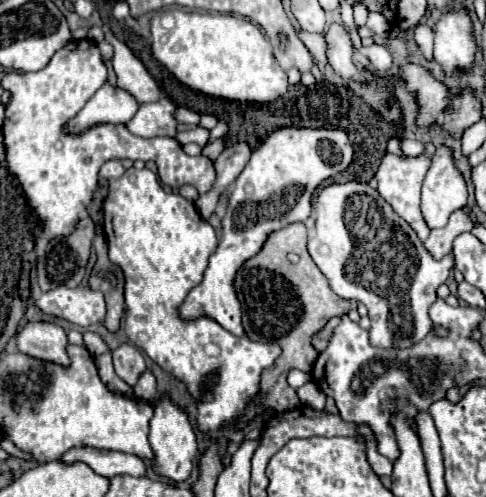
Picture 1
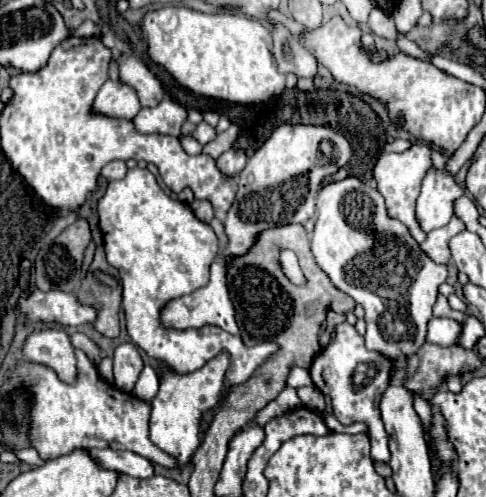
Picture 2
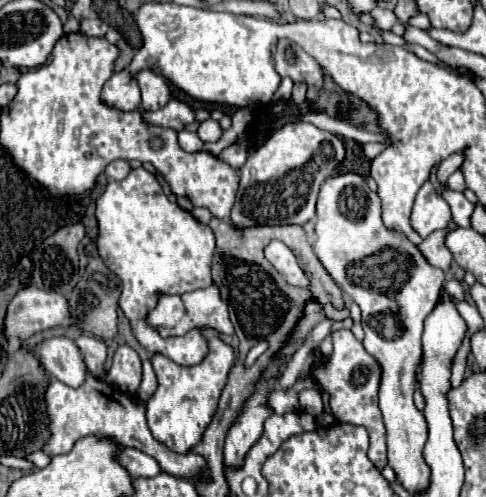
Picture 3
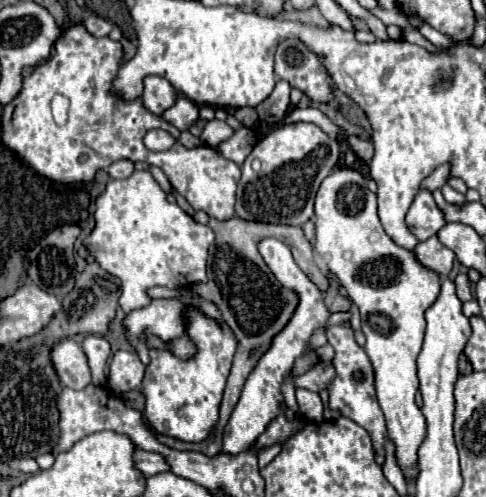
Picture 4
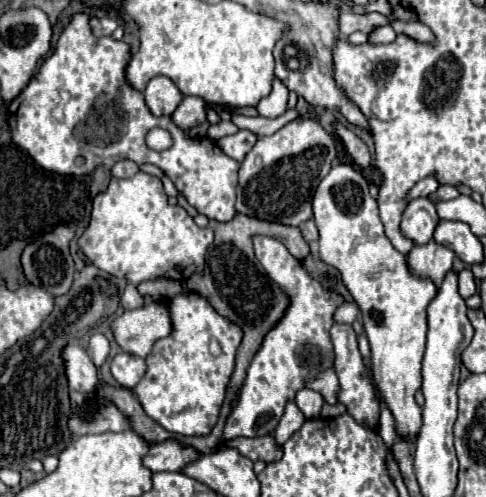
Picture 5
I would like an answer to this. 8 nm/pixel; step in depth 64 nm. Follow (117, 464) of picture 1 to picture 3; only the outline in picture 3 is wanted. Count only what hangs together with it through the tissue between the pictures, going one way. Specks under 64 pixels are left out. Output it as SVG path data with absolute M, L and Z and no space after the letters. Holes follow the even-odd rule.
M122 448L116 454L116 460L120 464L124 464L124 468L128 470L128 474L132 478L152 478L162 472L158 462L152 456L140 452L140 450L134 450L134 448Z

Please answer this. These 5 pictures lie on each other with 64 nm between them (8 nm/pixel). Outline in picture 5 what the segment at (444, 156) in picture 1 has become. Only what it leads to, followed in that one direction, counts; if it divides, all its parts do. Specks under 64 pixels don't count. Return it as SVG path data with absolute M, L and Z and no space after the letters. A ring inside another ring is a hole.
M420 196L408 204L402 214L402 232L416 244L426 244L432 240L436 224L440 222L434 202L428 196Z

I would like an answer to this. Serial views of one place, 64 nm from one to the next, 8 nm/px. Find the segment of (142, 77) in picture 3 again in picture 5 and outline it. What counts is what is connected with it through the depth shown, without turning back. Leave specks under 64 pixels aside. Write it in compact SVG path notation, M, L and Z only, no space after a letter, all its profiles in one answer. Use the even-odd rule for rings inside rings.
M156 76L148 82L144 90L146 106L154 116L170 116L182 100L182 92L176 84L164 76Z

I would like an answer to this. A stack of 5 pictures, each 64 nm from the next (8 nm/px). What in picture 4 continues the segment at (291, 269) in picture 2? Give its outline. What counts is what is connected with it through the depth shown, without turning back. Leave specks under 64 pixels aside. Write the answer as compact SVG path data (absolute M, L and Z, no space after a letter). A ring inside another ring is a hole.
M266 238L266 240L262 240L262 242L258 244L258 248L260 248L262 258L266 260L266 264L270 266L270 270L274 272L274 276L280 280L280 284L286 286L286 288L292 288L292 290L300 296L300 304L298 304L298 308L296 308L292 320L288 322L288 326L286 326L280 334L274 336L270 350L258 360L258 366L254 368L254 372L248 376L248 380L246 380L246 384L244 384L240 402L236 404L236 408L234 408L234 412L232 412L232 416L230 416L230 422L228 422L226 430L224 430L224 448L222 448L222 450L224 450L226 454L232 454L232 456L236 456L236 454L248 450L248 448L256 442L256 438L266 430L266 426L280 414L278 402L282 400L280 384L282 384L284 376L290 372L294 360L304 352L304 348L306 348L306 344L308 344L312 332L314 332L316 328L324 326L326 320L328 320L328 316L330 316L328 308L324 306L324 296L322 296L322 292L320 292L318 286L298 268L298 264L296 264L294 258L292 258L290 248L288 248L284 242L280 242L280 240L276 240L276 238Z

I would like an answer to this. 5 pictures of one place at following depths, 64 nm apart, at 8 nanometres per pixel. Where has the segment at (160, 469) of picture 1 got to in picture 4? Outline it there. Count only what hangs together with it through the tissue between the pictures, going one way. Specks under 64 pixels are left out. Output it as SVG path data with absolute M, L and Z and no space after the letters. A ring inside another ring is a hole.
M188 310L186 318L186 334L198 346L198 352L190 360L180 360L168 350L150 350L150 366L142 382L146 398L144 416L156 434L180 442L202 442L218 420L218 406L238 342L228 326L218 326L216 320L196 310ZM184 404L186 408L182 408Z

